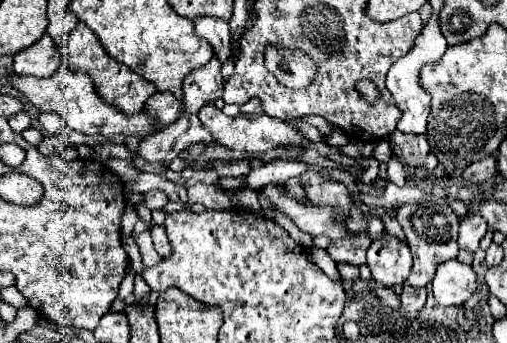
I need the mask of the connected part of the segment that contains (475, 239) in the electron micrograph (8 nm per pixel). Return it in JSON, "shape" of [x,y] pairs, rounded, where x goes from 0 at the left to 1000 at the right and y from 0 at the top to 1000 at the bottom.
{"shape":[[[917,633],[905,650],[905,720],[921,726],[921,732],[941,732],[945,726],[945,703],[961,673],[961,650],[953,633]]]}

